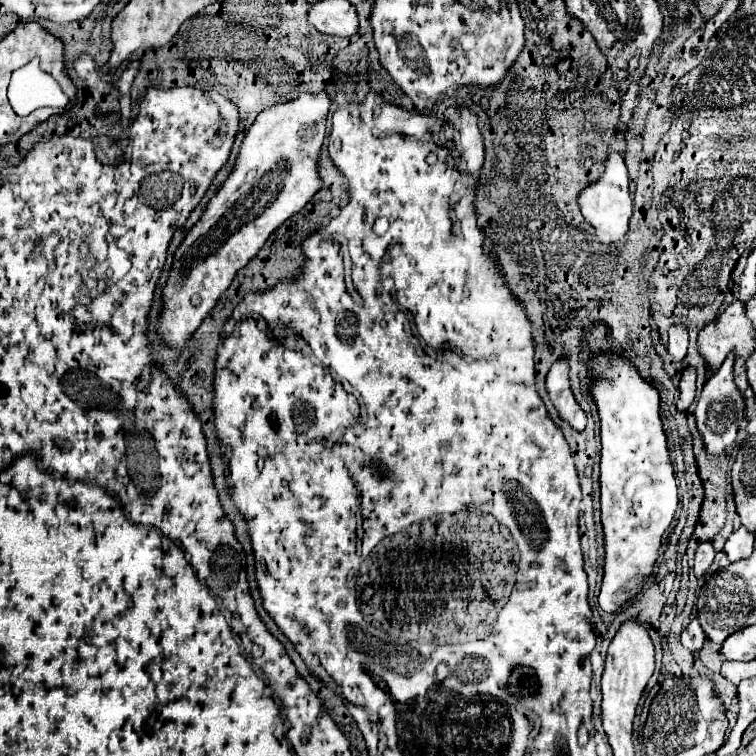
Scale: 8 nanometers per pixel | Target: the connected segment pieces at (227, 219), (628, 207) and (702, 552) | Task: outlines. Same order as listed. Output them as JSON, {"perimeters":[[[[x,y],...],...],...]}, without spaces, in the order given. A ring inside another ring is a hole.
{"perimeters":[[[[324,91],[318,95],[302,93],[294,101],[268,107],[264,113],[256,117],[254,125],[246,133],[234,171],[218,189],[218,193],[210,199],[206,211],[202,213],[202,219],[192,227],[184,243],[178,247],[170,279],[164,287],[160,333],[164,341],[172,343],[172,347],[178,353],[184,349],[184,343],[188,343],[192,333],[200,327],[206,313],[216,305],[218,297],[228,289],[238,269],[242,269],[262,249],[262,245],[274,233],[274,229],[278,229],[288,217],[300,213],[304,205],[322,189],[322,179],[318,173],[318,155],[324,141],[326,115],[330,103],[332,101]]],[[[610,151],[610,159],[606,163],[606,171],[596,185],[586,187],[578,201],[584,219],[596,229],[596,235],[602,243],[618,243],[628,231],[628,219],[632,217],[632,197],[628,193],[628,171],[624,171],[624,157],[618,151]]],[[[698,543],[698,549],[696,549],[696,559],[694,559],[694,573],[696,577],[702,577],[708,567],[712,565],[716,557],[716,549],[712,547],[712,543]]]]}

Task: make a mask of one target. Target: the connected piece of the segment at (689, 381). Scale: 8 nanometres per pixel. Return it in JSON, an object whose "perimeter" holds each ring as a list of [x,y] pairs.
{"perimeter":[[[686,367],[680,379],[680,399],[678,399],[678,411],[686,411],[692,401],[694,401],[694,393],[696,393],[696,369],[694,367]]]}

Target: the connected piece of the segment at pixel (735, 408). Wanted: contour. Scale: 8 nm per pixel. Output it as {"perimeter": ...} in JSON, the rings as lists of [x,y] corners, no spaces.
{"perimeter":[[[730,353],[726,357],[726,361],[720,365],[720,369],[716,371],[716,375],[708,377],[708,381],[704,383],[702,395],[698,399],[698,407],[696,407],[696,423],[698,429],[704,437],[706,443],[706,453],[708,455],[720,455],[724,453],[724,449],[728,445],[732,445],[736,441],[738,435],[738,421],[744,417],[744,395],[740,393],[740,389],[734,383],[734,353]]]}

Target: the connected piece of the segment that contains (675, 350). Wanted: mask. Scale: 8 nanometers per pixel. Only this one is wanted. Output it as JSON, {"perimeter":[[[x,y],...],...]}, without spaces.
{"perimeter":[[[676,323],[670,327],[668,351],[674,361],[682,361],[686,357],[686,349],[688,349],[688,327],[684,323]]]}

